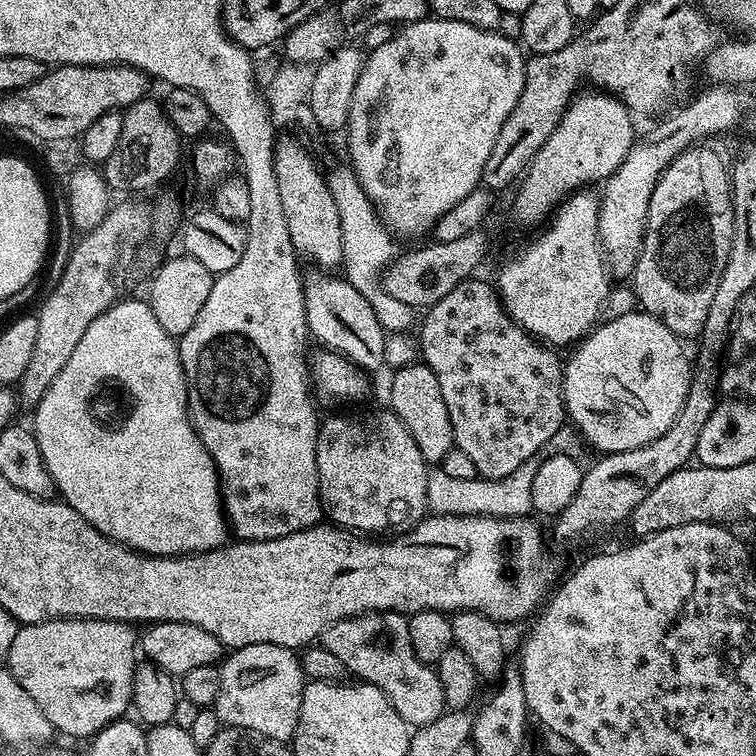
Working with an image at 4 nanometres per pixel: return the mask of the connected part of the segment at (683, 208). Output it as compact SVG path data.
M708 146L688 148L661 172L648 203L644 247L630 277L630 283L636 287L636 296L640 299L639 307L648 315L656 316L675 336L681 338L699 337L704 329L706 314L710 314L710 302L714 302L722 270L726 270L734 230L729 165L720 161L714 149L704 147Z

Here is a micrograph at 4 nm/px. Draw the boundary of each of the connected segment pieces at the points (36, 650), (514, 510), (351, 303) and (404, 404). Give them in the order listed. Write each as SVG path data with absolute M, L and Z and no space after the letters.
M43 620L17 627L8 651L6 667L18 678L22 690L38 702L38 710L46 714L57 733L91 738L107 724L121 719L132 704L132 679L138 663L138 632L123 620Z
M565 422L554 432L553 437L544 443L538 451L526 458L513 473L502 479L476 477L469 481L450 477L438 466L429 469L426 482L427 506L433 515L441 516L528 516L533 511L533 480L538 466L548 457L574 457L581 459L583 436L575 425Z
M326 272L313 273L309 277L307 275L304 280L304 305L306 306L309 335L315 341L317 339L321 343L321 347L346 357L357 368L367 372L374 372L379 367L382 368L385 365L385 342L388 336L381 323L378 322L377 315L374 314L370 302L363 298L362 294L353 288L352 284L342 276Z
M423 362L401 364L392 376L392 401L390 407L401 422L410 430L414 442L418 442L418 450L422 450L422 458L429 465L436 466L452 447L452 427L450 414L446 414L446 402L442 402L442 390L438 386L438 378L434 378L434 370Z

